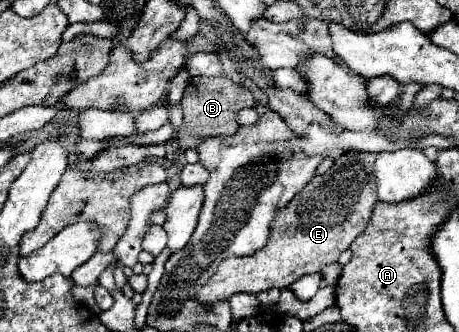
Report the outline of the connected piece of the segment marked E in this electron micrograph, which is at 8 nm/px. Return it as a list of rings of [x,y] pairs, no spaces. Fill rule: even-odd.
[[[353,150],[335,158],[333,166],[323,176],[315,176],[293,198],[293,204],[289,204],[289,208],[285,208],[285,212],[277,216],[277,224],[273,224],[273,236],[269,238],[269,244],[265,244],[265,248],[261,248],[261,252],[255,252],[253,256],[223,260],[217,272],[211,276],[211,280],[197,292],[197,300],[211,304],[215,300],[229,298],[235,292],[257,294],[269,288],[289,288],[297,278],[305,274],[315,274],[323,266],[337,262],[339,254],[351,246],[351,242],[359,236],[359,232],[367,226],[371,218],[375,204],[375,174],[373,174],[375,158],[377,154],[373,152],[353,152]]]

